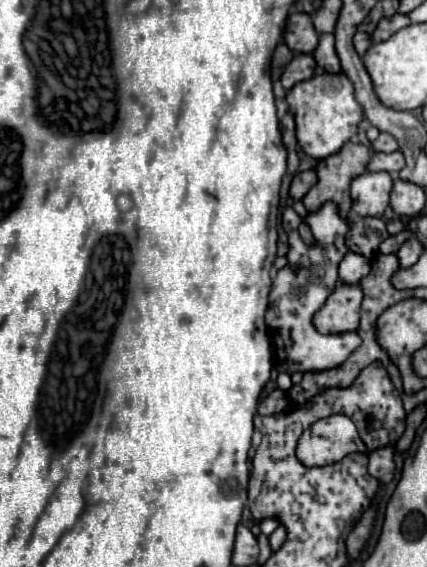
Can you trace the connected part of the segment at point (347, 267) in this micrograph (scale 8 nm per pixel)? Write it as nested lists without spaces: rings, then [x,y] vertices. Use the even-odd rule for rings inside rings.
[[[348,252],[340,262],[340,280],[346,284],[358,284],[364,276],[370,272],[370,260],[364,256],[358,256],[354,252]]]

